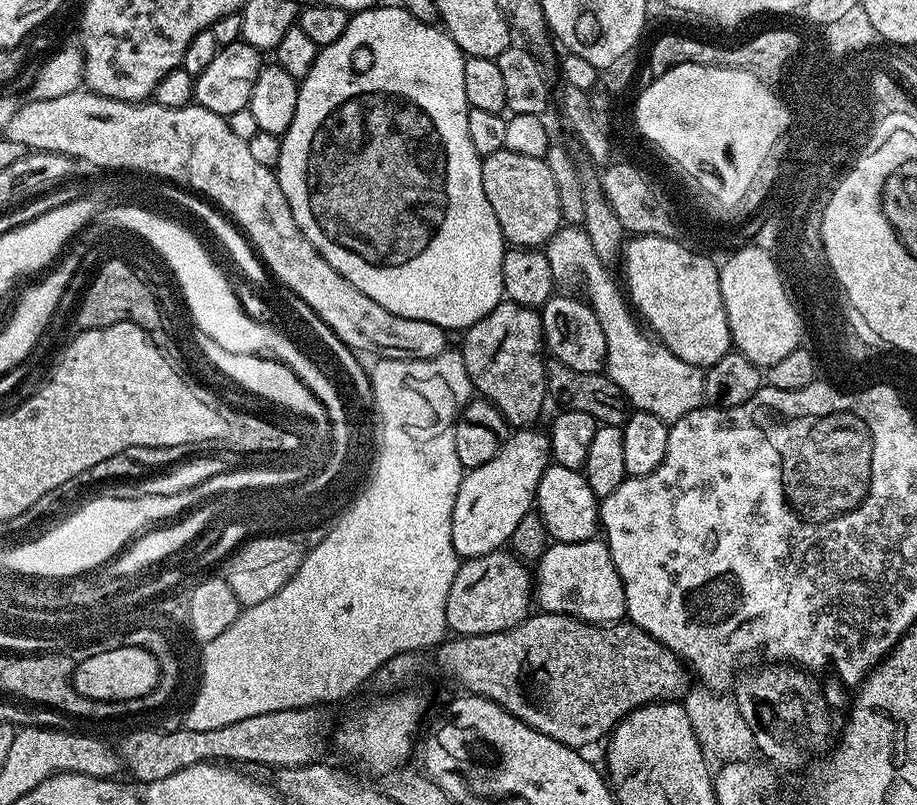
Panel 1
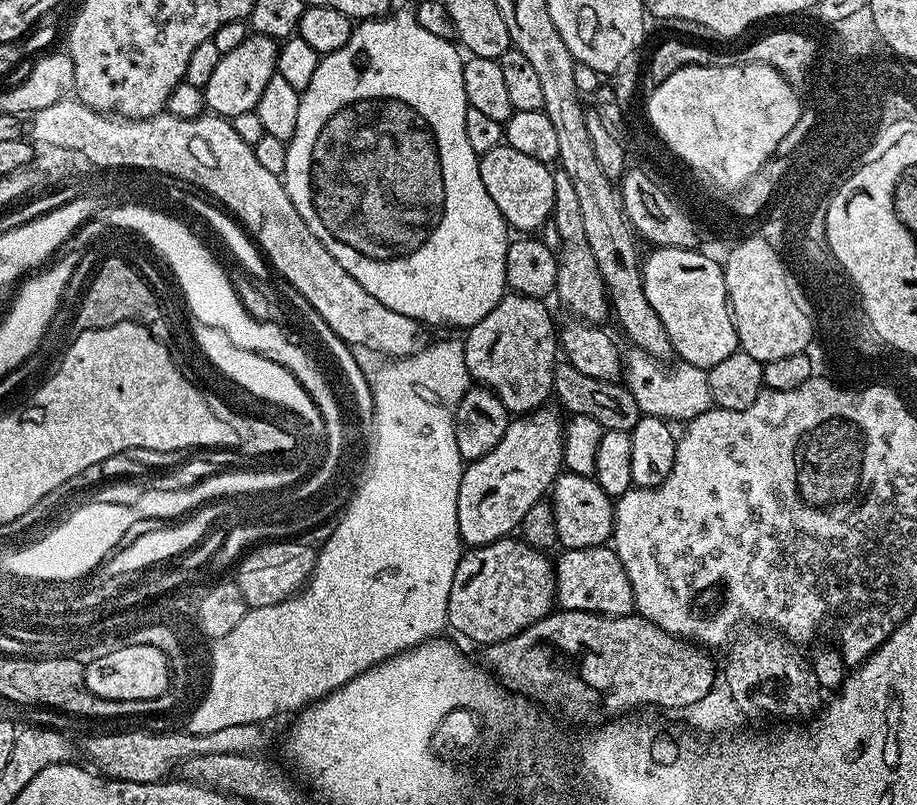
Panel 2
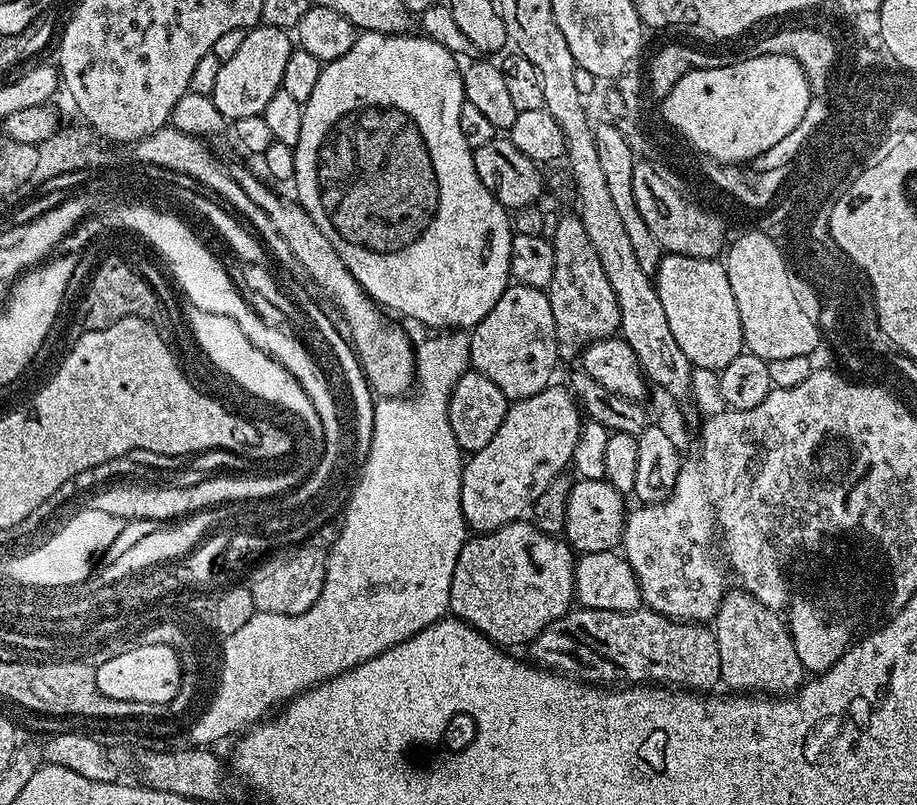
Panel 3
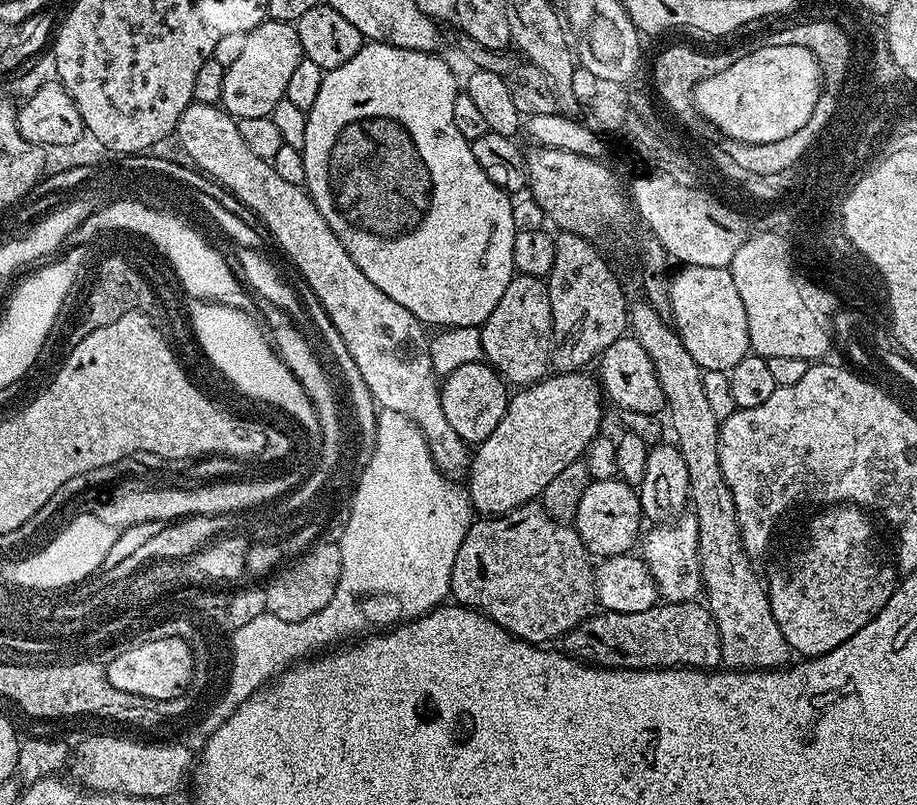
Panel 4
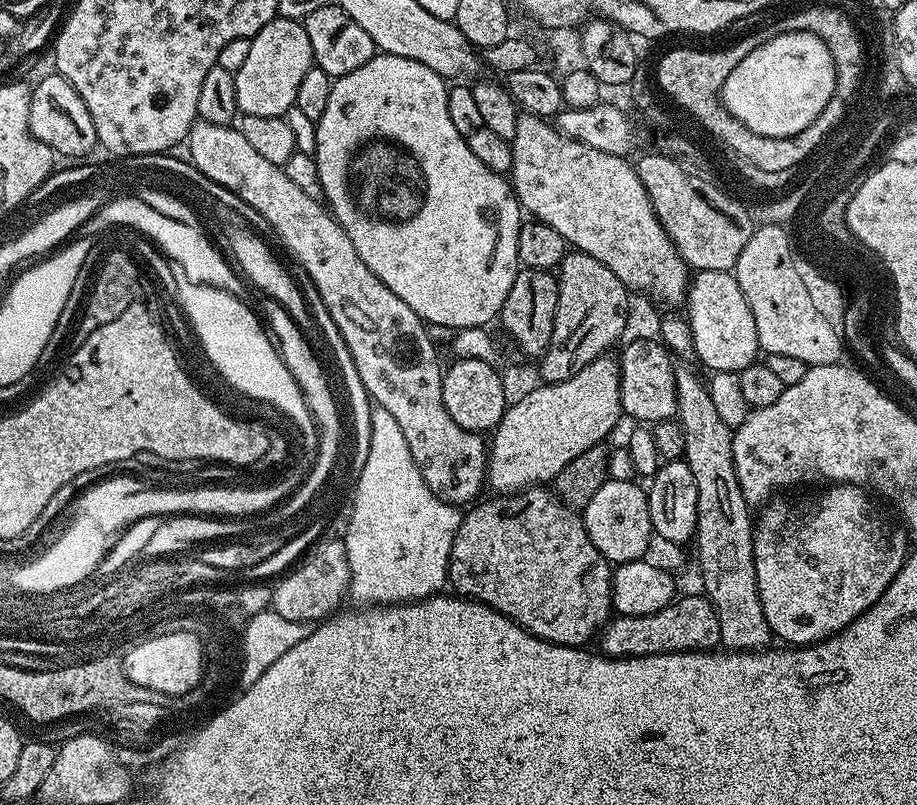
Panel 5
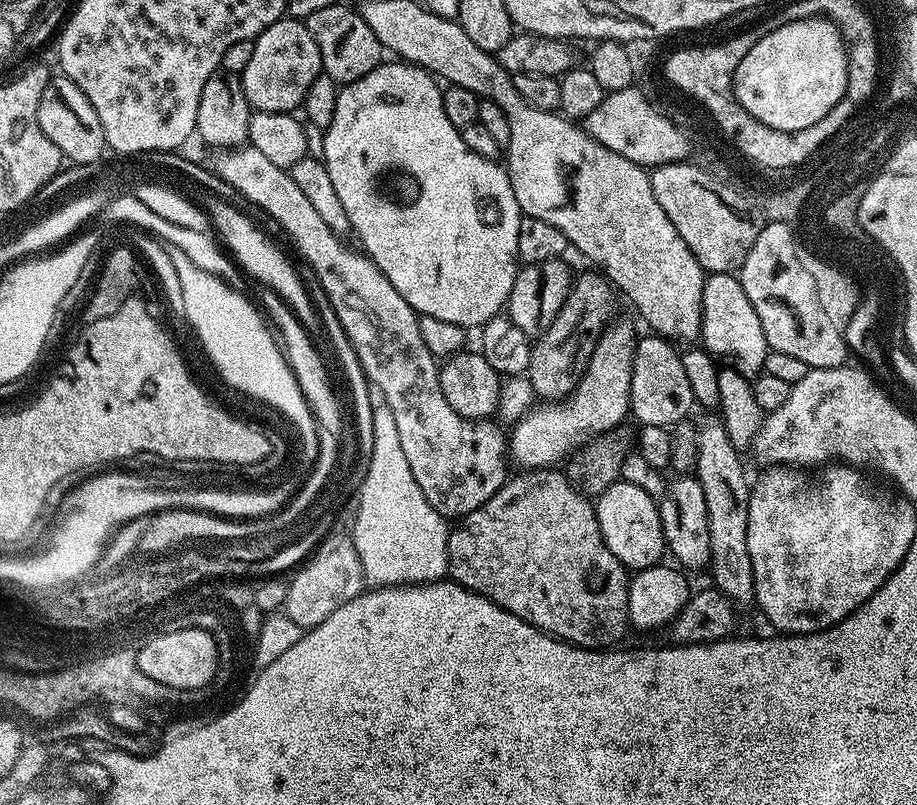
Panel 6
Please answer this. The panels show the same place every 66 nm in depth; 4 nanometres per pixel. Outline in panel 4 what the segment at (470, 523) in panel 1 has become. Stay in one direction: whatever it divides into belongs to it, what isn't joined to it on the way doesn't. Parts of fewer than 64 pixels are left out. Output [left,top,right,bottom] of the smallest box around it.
[466,374,606,517]

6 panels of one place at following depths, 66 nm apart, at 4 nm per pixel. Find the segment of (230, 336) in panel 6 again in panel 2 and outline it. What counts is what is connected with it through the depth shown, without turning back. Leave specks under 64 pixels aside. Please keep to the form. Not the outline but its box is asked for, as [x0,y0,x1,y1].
[197,326,324,427]

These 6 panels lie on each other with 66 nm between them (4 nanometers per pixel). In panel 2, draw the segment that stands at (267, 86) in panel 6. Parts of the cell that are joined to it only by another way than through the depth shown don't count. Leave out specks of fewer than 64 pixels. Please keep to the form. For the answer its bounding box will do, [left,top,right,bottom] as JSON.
[202,34,277,118]

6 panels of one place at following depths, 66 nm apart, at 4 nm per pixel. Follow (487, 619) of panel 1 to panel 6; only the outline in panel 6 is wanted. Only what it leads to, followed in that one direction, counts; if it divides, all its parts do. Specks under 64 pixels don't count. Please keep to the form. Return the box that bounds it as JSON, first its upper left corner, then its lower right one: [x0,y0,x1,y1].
[447,467,630,650]

